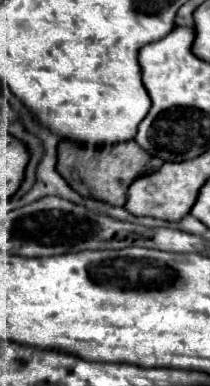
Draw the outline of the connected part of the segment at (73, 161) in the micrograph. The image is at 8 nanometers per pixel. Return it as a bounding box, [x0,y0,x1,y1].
[58,140,162,206]

